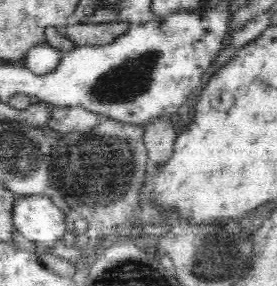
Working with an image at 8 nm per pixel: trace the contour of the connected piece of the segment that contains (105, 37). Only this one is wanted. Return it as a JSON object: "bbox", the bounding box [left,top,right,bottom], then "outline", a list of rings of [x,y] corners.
{"bbox":[61,22,131,46],"outline":[[[126,22],[100,24],[100,25],[67,25],[61,30],[75,46],[81,45],[107,45],[114,38],[121,37],[129,30],[131,25]]]}

